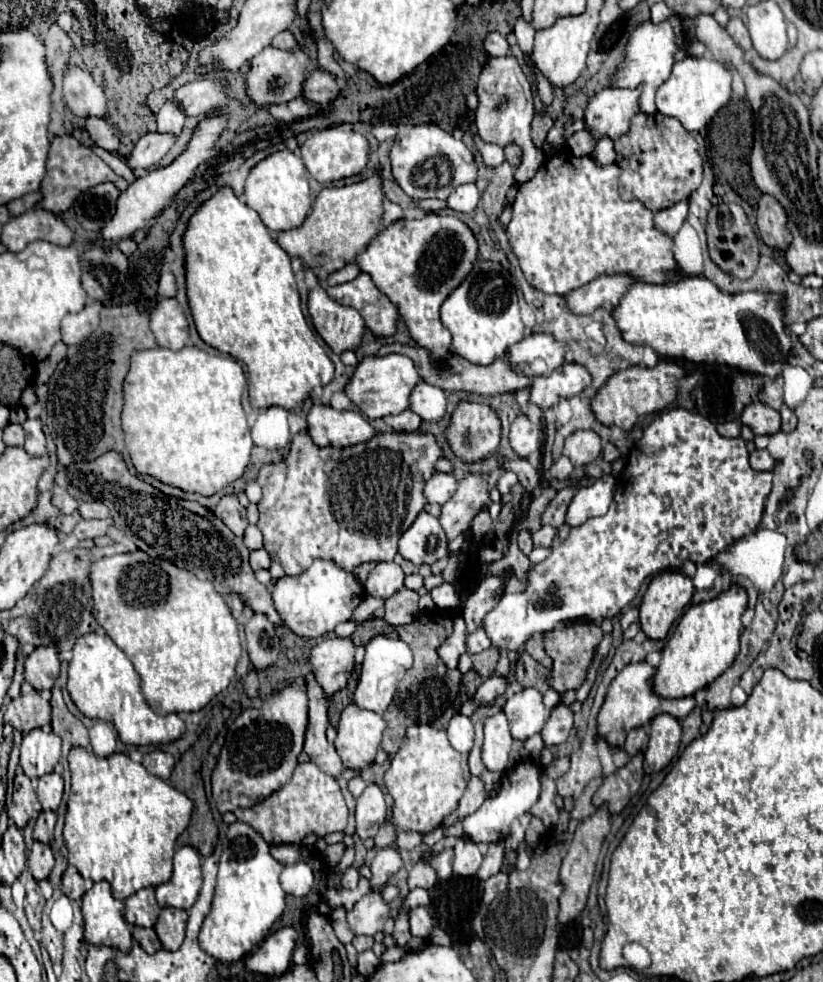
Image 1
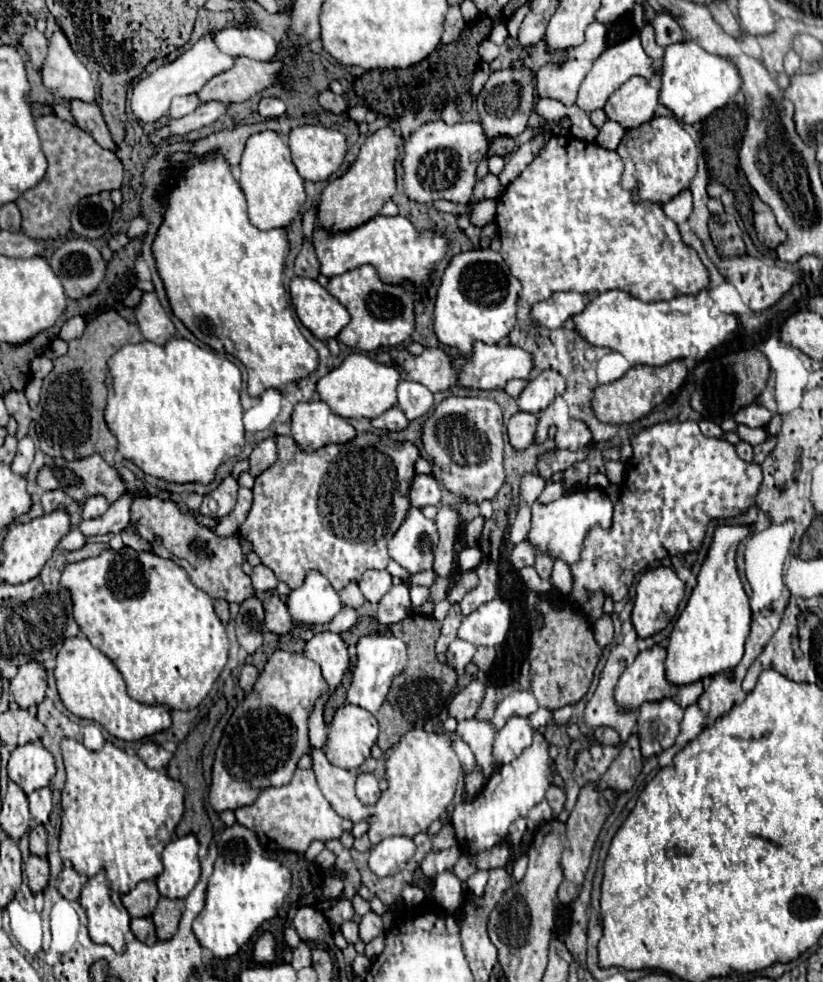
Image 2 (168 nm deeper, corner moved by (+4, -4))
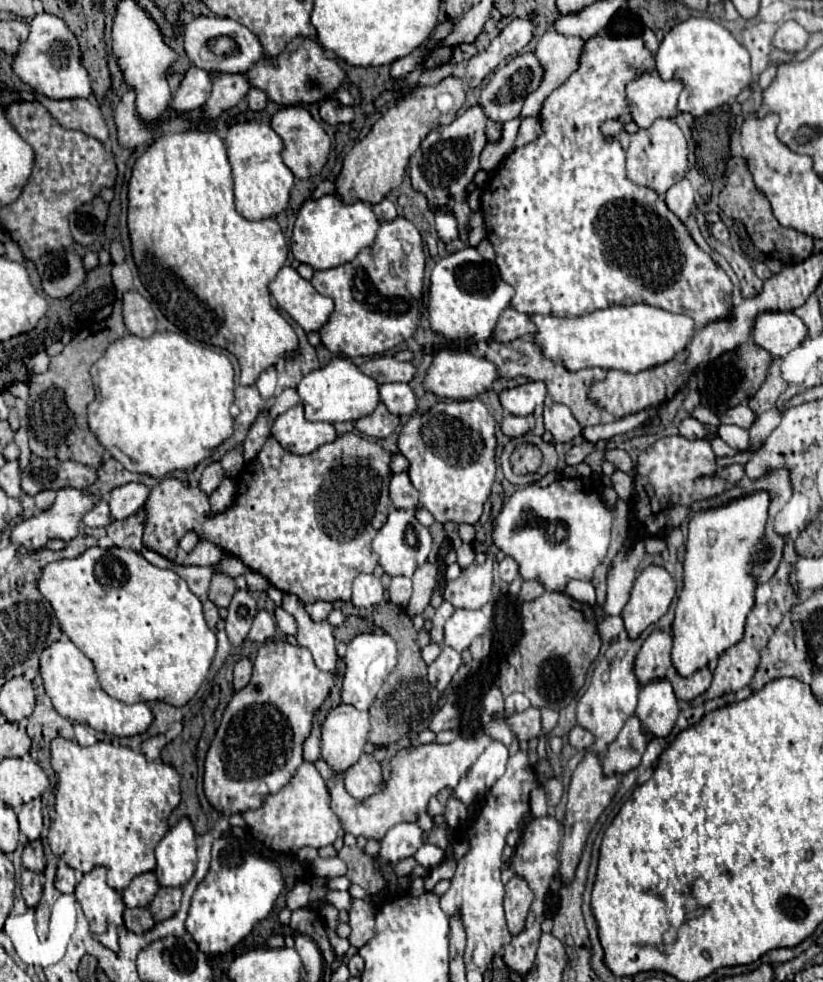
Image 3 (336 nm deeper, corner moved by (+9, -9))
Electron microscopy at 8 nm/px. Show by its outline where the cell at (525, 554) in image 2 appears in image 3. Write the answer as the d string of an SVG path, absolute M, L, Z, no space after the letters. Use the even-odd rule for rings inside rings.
M505 556L505 558L499 562L499 578L509 584L509 582L513 582L517 576L519 576L519 572L517 572L515 560L509 558L509 556Z

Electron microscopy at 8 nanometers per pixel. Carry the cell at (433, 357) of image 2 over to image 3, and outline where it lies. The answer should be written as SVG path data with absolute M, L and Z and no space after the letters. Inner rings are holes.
M377 356L363 362L361 372L383 384L383 382L409 382L415 374L415 368L411 362L399 362L393 356Z

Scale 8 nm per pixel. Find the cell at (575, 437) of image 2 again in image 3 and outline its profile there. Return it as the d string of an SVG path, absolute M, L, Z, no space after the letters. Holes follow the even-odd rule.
M563 404L545 406L543 418L545 418L545 430L553 434L555 442L571 442L573 438L581 436L579 422L571 414L571 410Z

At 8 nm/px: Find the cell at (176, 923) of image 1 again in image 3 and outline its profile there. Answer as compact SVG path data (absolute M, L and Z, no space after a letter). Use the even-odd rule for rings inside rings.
M159 888L157 896L149 904L155 922L163 922L169 916L173 916L179 910L179 902L181 902L181 888Z

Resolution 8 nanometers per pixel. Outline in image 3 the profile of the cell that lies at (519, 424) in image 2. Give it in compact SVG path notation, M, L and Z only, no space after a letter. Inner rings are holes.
M507 414L501 422L501 432L509 438L519 438L519 436L525 436L531 432L531 418L525 418L525 416L513 416L513 414Z

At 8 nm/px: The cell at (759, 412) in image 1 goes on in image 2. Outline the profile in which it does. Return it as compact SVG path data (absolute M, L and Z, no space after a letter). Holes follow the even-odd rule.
M752 403L748 407L742 407L734 415L734 421L736 423L748 425L748 427L766 427L770 419L772 419L772 413L766 407L760 407L758 403Z

